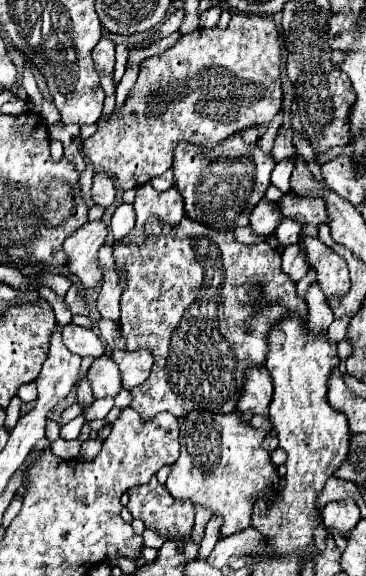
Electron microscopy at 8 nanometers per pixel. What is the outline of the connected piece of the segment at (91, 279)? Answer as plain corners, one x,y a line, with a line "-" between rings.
102,220
86,222
78,232
68,236
62,244
62,250
68,258
66,268
72,276
78,278
84,290
92,290
102,280
102,270
96,264
96,252
104,244
108,228

